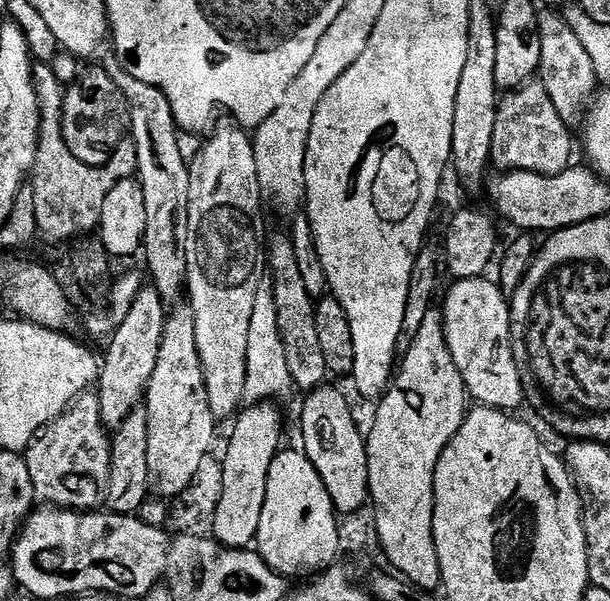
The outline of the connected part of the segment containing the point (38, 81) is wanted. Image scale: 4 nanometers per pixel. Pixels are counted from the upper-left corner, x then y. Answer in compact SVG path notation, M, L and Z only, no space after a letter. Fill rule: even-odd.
M34 65L33 87L41 105L41 141L37 148L37 165L31 175L37 229L42 239L45 237L53 242L68 243L70 240L92 235L100 227L107 192L111 192L115 184L136 175L135 144L132 140L121 142L105 166L83 164L83 160L71 156L71 148L67 148L67 140L63 140L60 117L65 90L56 79L52 65Z

